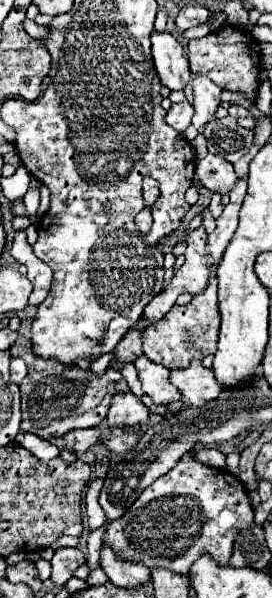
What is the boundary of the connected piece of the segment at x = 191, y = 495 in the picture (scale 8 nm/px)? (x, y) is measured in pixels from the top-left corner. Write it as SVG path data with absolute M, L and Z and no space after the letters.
M185 454L177 466L173 466L167 474L163 474L163 478L147 486L135 500L135 504L119 520L111 520L105 524L103 544L107 544L113 552L119 552L119 556L135 564L145 564L147 568L173 570L189 580L187 572L191 568L191 562L203 556L203 552L207 552L217 564L227 566L233 552L235 536L243 528L249 528L251 524L253 524L253 508L245 486L227 470L201 464L193 458L193 454Z

